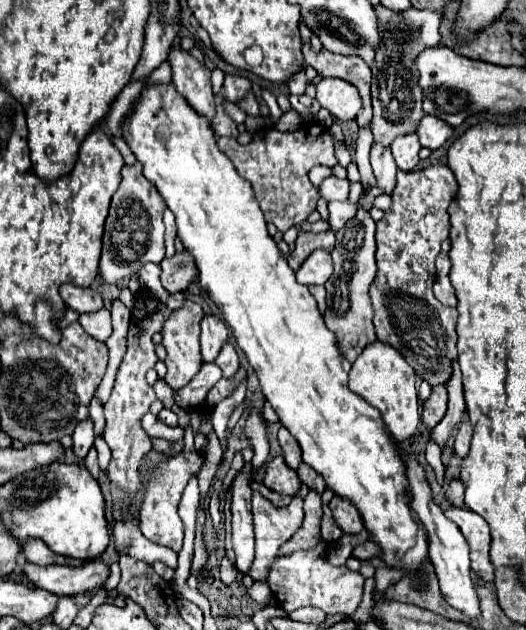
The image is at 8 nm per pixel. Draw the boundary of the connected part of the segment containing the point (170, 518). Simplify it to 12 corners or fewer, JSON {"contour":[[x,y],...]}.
{"contour":[[181,452],[149,468],[141,532],[179,552],[177,514],[205,456]]}

